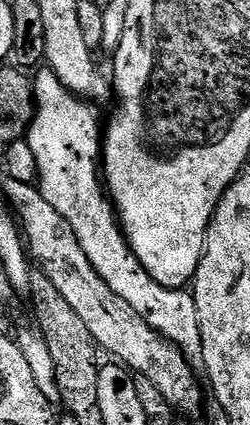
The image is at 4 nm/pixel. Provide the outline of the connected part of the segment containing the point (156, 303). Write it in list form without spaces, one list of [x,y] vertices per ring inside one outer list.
[[[49,70],[39,71],[33,77],[34,121],[30,123],[28,139],[32,154],[36,154],[38,166],[37,185],[48,202],[60,213],[60,218],[72,226],[80,250],[88,256],[88,262],[108,282],[114,291],[152,330],[161,334],[167,342],[185,354],[191,362],[201,361],[202,339],[200,318],[196,302],[189,291],[165,288],[144,270],[140,258],[134,256],[126,239],[118,213],[104,187],[100,175],[100,161],[104,143],[104,128],[98,125],[98,116],[87,101],[68,91]]]

